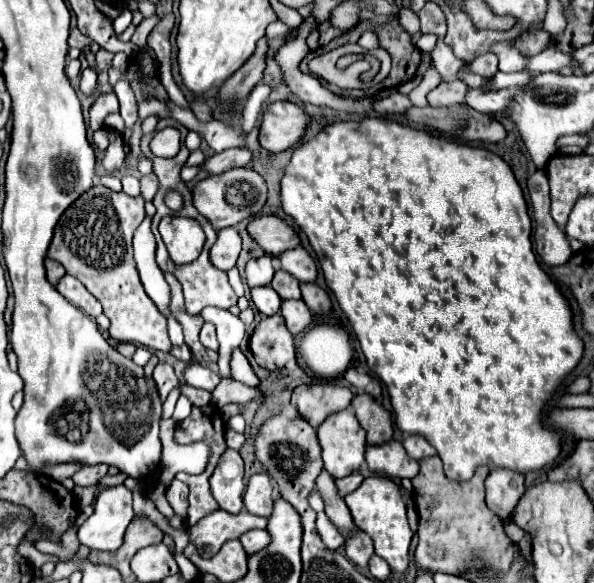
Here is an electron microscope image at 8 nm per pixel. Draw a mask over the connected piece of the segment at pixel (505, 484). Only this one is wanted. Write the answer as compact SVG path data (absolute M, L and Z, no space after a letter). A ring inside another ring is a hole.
M494 468L486 478L486 504L502 520L508 520L524 494L524 476Z

